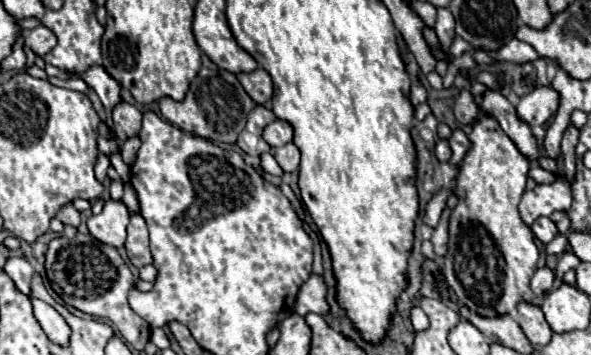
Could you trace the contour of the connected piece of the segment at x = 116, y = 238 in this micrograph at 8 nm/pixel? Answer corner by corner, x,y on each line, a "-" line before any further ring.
106,200
104,210
98,216
88,218
90,234
114,248
122,248
126,242
126,226
128,226
128,208
122,200

